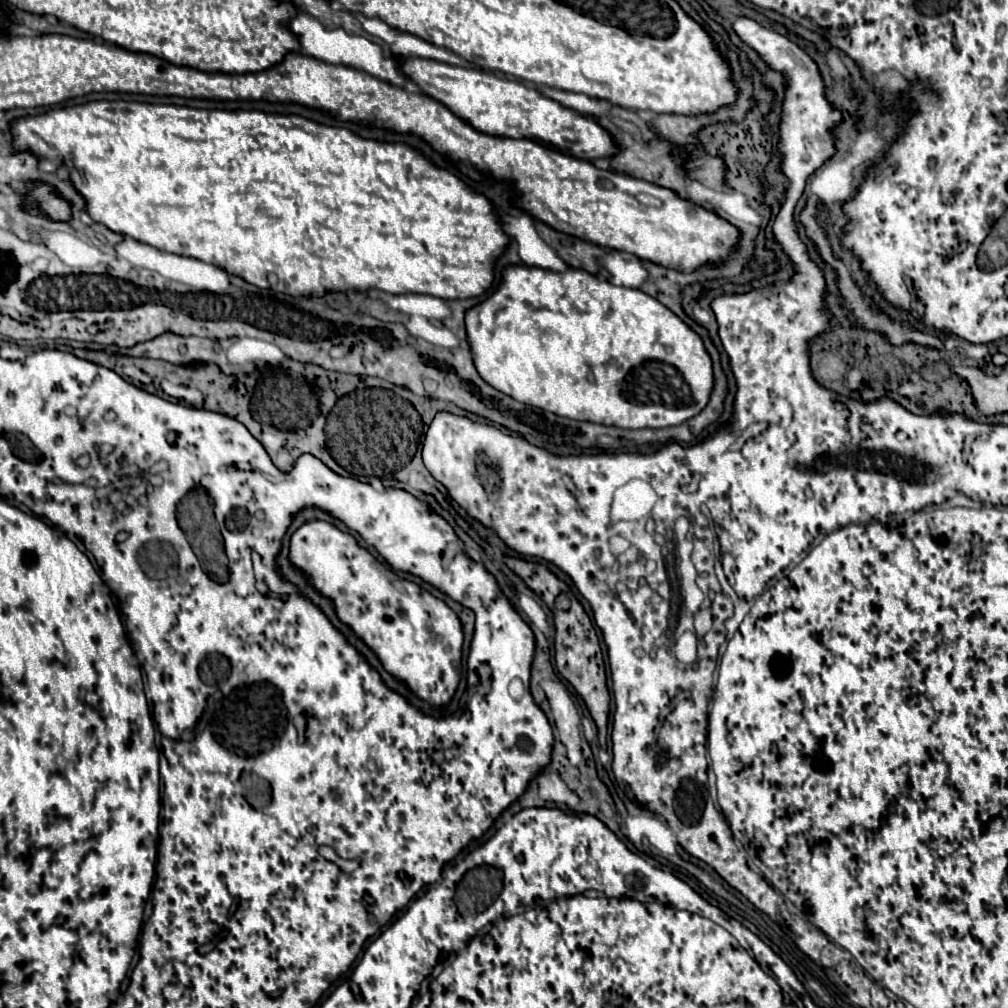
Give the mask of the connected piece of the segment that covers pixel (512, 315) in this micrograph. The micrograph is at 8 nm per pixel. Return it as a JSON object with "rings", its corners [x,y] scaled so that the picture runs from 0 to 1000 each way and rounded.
{"rings":[[[519,263],[503,265],[499,269],[497,285],[483,299],[479,299],[463,309],[461,322],[463,322],[463,338],[467,342],[467,350],[469,350],[473,368],[487,384],[491,384],[493,388],[497,388],[501,392],[507,392],[509,396],[513,396],[521,402],[529,402],[539,408],[545,408],[545,410],[551,410],[557,414],[564,414],[564,416],[572,416],[572,418],[610,422],[616,426],[642,426],[642,424],[654,426],[654,424],[676,422],[682,416],[693,412],[701,404],[707,382],[709,382],[707,358],[705,358],[695,334],[678,316],[674,316],[668,309],[664,309],[652,297],[644,295],[642,291],[638,291],[634,287],[612,285],[604,279],[596,279],[596,277],[584,273],[582,269],[563,267],[561,271],[553,271],[553,269],[543,269],[543,267],[535,267],[535,265],[519,265]]]}

